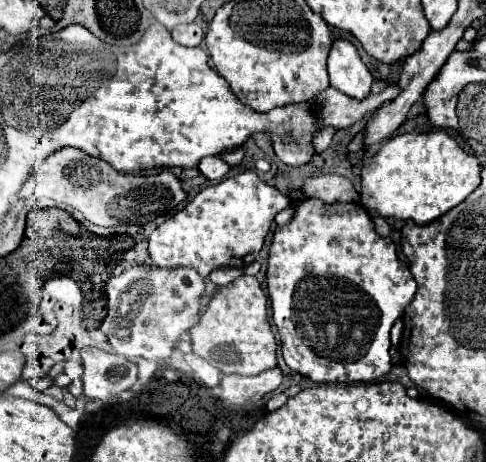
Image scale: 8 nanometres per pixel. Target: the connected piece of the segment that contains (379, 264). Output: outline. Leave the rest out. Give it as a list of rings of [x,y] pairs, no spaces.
[[[306,197],[300,201],[294,201],[294,217],[290,223],[286,223],[284,227],[276,227],[272,243],[270,243],[270,251],[268,251],[268,271],[266,271],[266,279],[268,279],[268,295],[270,295],[270,309],[272,309],[272,321],[278,329],[280,335],[280,345],[282,345],[282,355],[286,365],[308,377],[314,383],[368,383],[368,381],[378,381],[380,377],[384,377],[390,371],[390,329],[394,325],[394,321],[398,317],[402,317],[406,305],[410,305],[410,301],[414,299],[416,293],[416,281],[408,269],[408,265],[398,259],[396,253],[396,245],[390,241],[390,237],[382,237],[376,233],[376,227],[370,219],[370,215],[366,213],[366,209],[360,203],[324,203],[322,199],[316,197]]]

